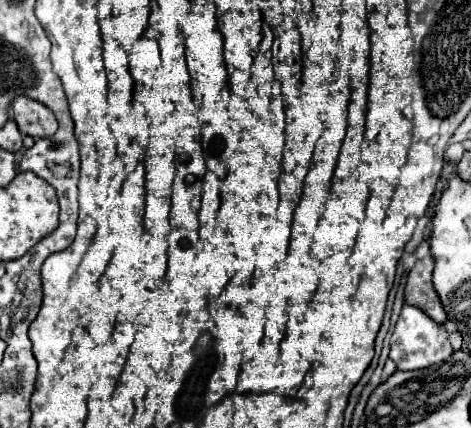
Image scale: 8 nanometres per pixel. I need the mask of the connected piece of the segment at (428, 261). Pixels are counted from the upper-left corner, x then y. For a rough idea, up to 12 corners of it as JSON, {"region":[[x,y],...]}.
{"region":[[433,257],[415,263],[405,283],[405,303],[445,323],[445,311],[433,297]]}

